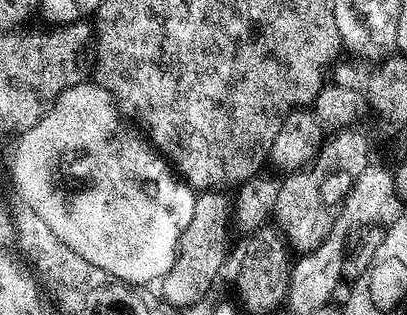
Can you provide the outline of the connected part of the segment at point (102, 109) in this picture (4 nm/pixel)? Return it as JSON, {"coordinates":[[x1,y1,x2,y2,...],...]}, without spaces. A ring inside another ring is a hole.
{"coordinates":[[81,83,75,89,67,89,61,97,57,97,53,109,46,113,42,119,41,134,49,146,57,145,58,147,56,158,53,161,51,158,51,161,45,166,44,176,34,179,35,184,40,187,40,194,36,197,40,206,37,207,36,213,44,220,45,227,52,232,49,234,55,240,66,243,66,247,70,247,70,251,78,251,78,255,82,255,82,259,86,259,86,263,94,263,94,267,102,267,102,271,114,275,125,285,141,287,140,285,148,285,151,281,160,283,170,269,174,267,179,240,182,239,183,231,189,226,190,219,193,218,197,194,183,179,166,167,163,157,155,154,149,148,141,130,137,129,135,124,129,124,127,117,120,112,120,108,113,101,112,96,99,84,87,85,87,83]]}

